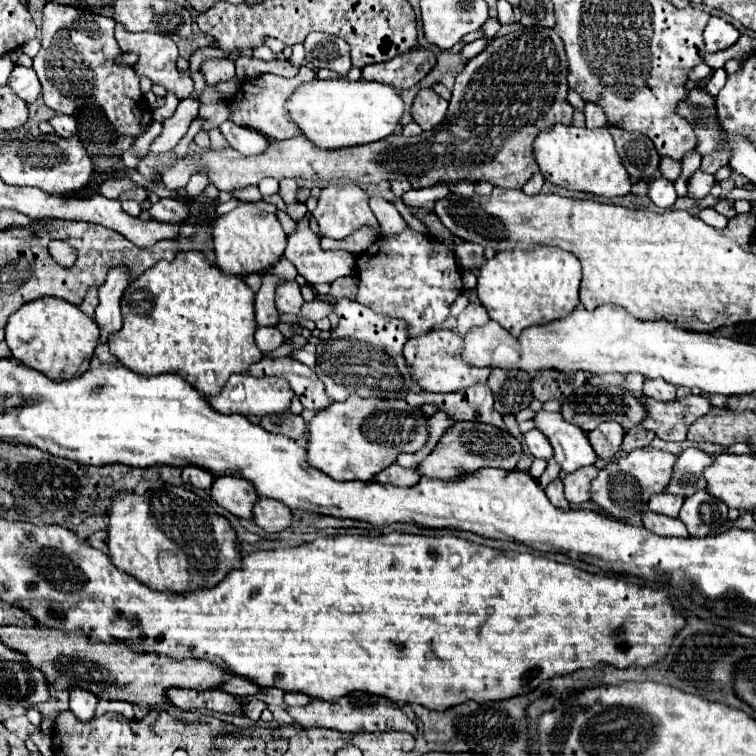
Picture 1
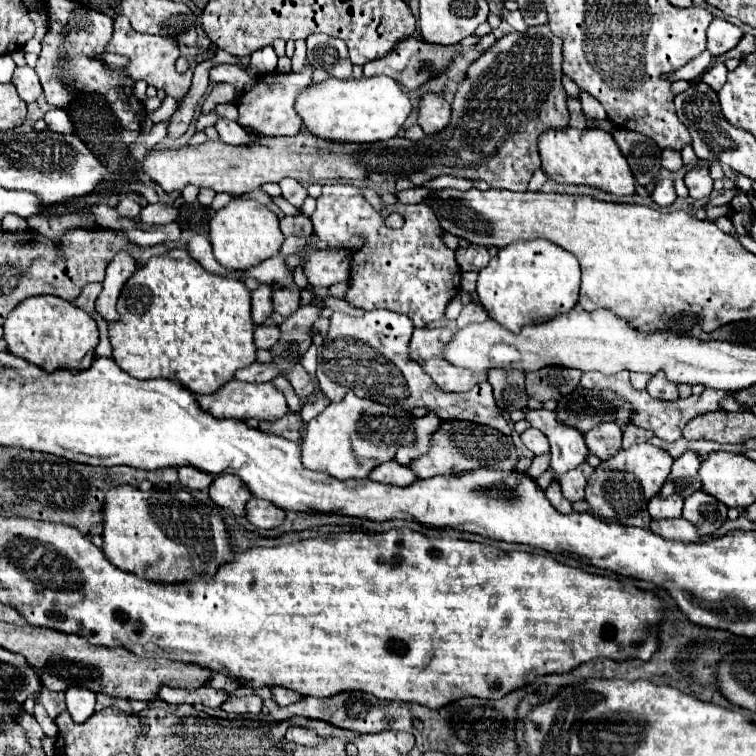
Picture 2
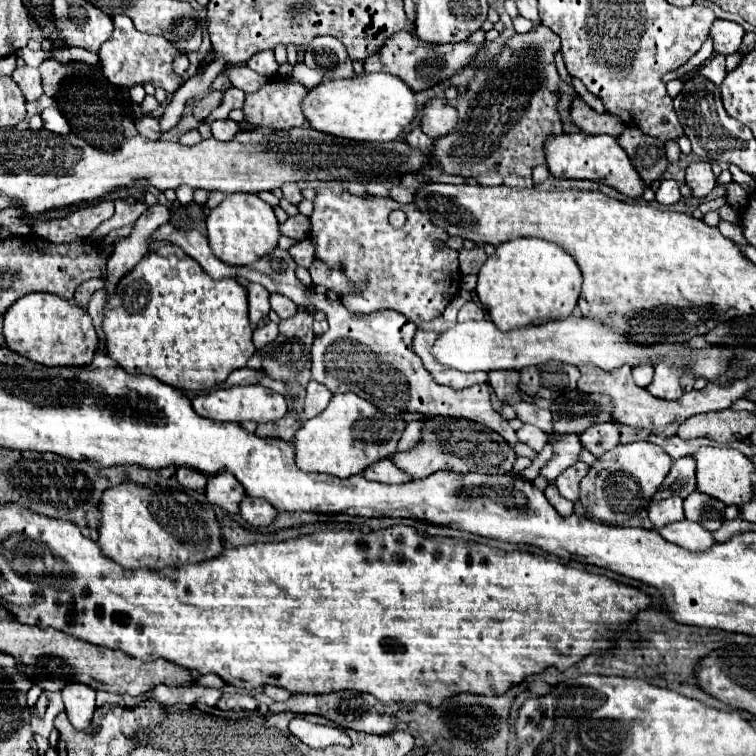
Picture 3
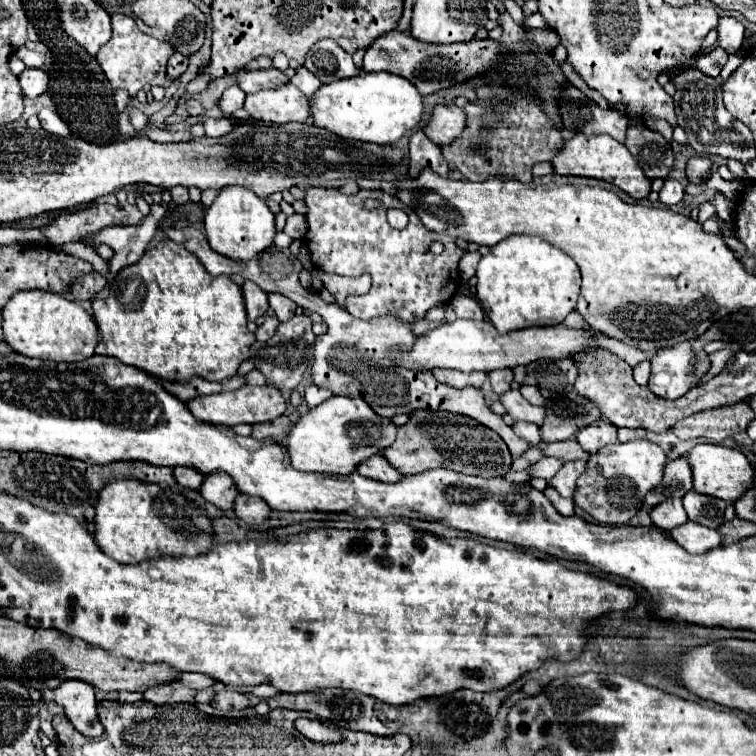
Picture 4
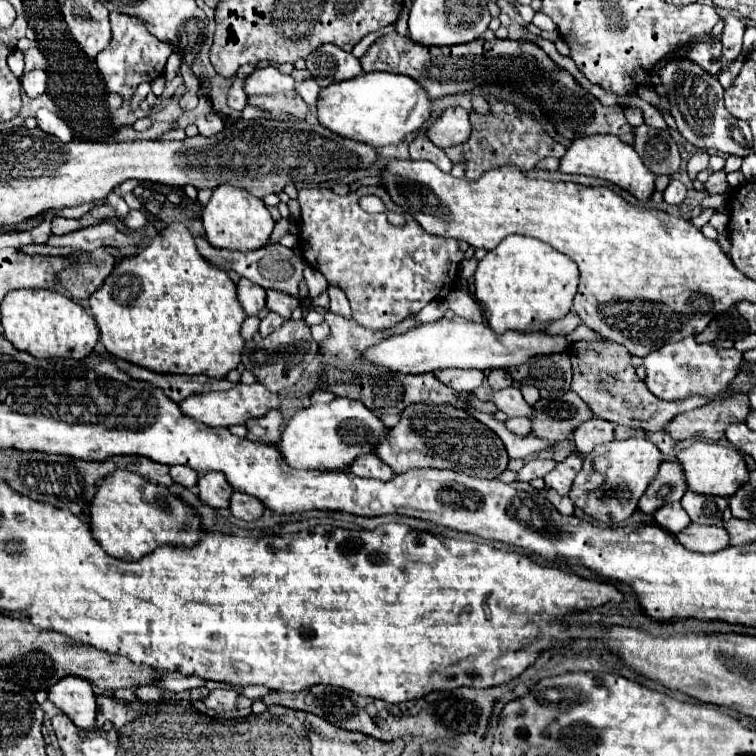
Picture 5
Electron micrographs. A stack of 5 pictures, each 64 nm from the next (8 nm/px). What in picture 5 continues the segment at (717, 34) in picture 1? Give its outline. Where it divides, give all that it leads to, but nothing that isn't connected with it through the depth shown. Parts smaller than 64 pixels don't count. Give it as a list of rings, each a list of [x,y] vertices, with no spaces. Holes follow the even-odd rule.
[[[726,16],[724,18],[724,30],[720,36],[720,42],[724,46],[724,58],[722,68],[726,68],[732,60],[736,60],[742,54],[742,36],[744,36],[744,22],[738,16]]]

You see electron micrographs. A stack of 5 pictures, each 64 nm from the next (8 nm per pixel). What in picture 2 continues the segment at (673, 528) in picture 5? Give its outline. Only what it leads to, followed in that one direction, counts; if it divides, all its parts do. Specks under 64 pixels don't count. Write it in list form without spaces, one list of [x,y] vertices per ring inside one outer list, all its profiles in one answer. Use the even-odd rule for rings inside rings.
[[[654,496],[648,502],[648,512],[654,520],[662,520],[662,518],[680,518],[682,516],[682,498],[680,496],[668,496],[668,498],[660,498]]]

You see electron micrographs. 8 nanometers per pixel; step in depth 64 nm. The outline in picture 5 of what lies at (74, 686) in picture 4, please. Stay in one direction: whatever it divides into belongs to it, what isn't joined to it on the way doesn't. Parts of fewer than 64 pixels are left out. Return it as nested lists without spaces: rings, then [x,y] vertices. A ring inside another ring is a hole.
[[[68,676],[47,690],[47,697],[54,702],[78,728],[90,732],[96,726],[96,696],[88,680]]]

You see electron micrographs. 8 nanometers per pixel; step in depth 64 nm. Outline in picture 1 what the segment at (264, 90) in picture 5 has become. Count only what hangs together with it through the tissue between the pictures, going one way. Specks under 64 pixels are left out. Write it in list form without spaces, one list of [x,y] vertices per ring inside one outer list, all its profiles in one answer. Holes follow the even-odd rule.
[[[208,58],[200,64],[200,74],[204,76],[206,84],[218,84],[234,78],[234,62],[232,60],[218,60]]]

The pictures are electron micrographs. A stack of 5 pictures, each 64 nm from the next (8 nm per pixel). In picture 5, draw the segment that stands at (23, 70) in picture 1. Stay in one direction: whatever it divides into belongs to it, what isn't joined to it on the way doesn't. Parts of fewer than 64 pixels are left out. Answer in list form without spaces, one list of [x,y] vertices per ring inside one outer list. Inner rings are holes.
[[[30,70],[22,74],[22,88],[30,98],[36,98],[46,92],[46,72],[44,70]]]

